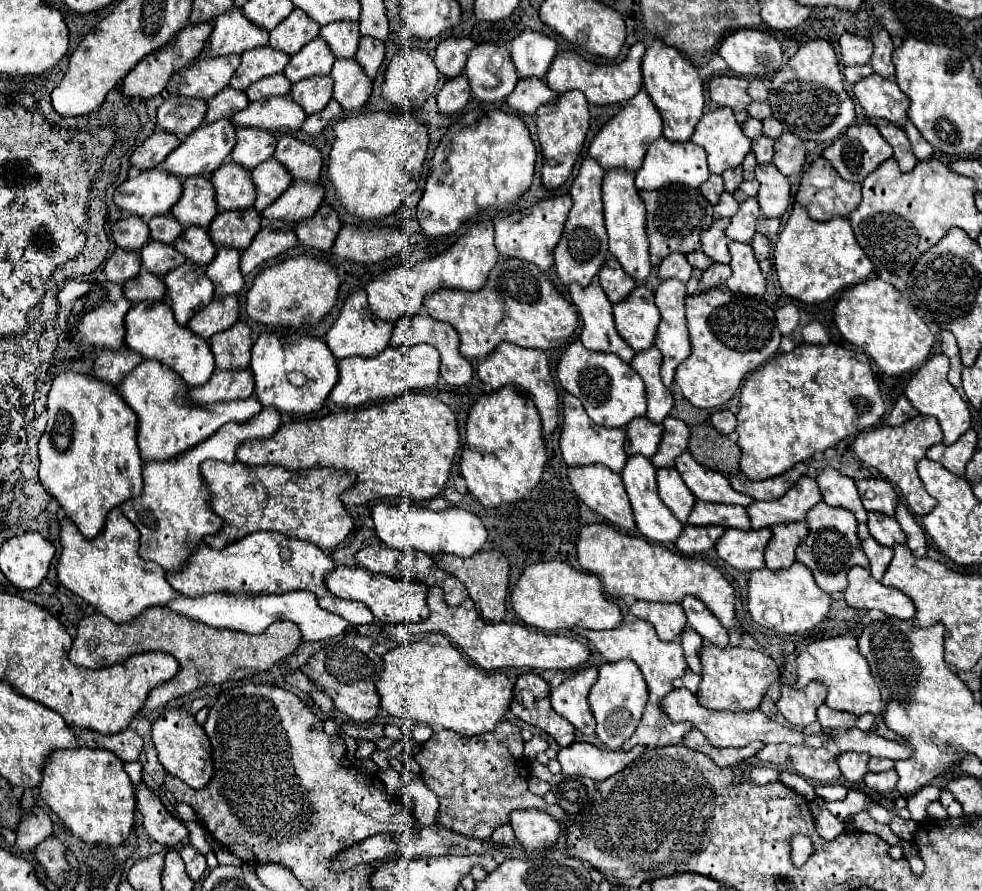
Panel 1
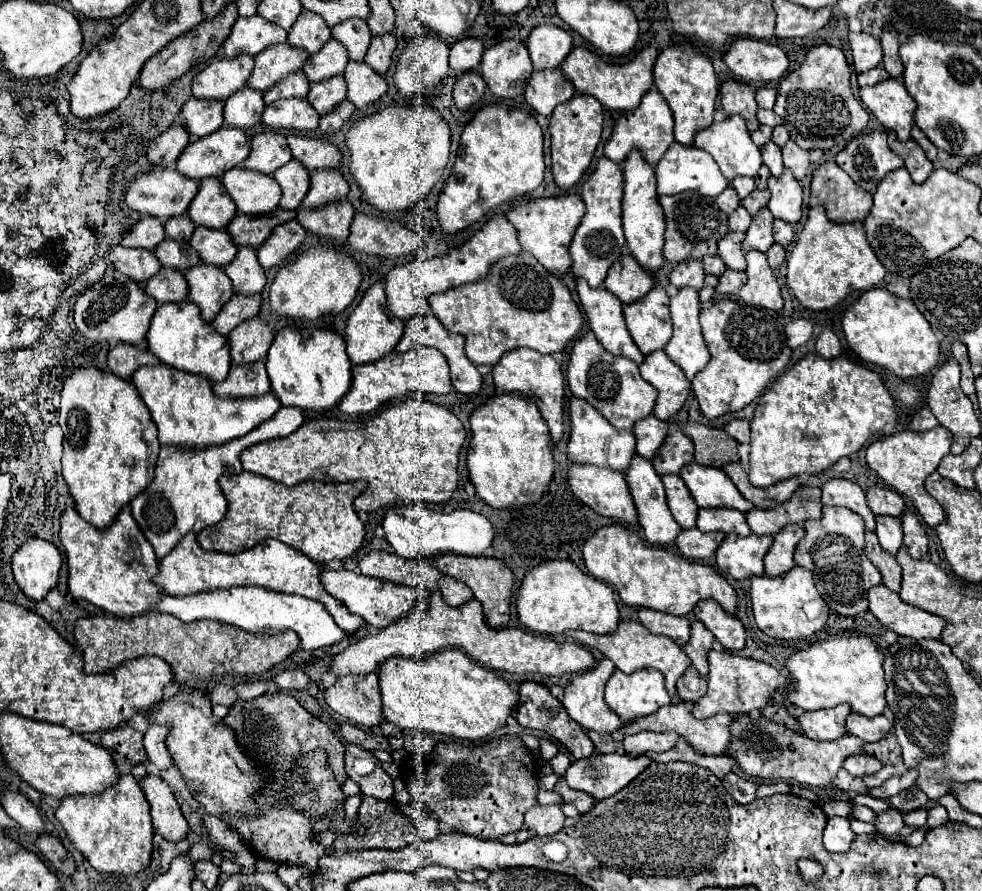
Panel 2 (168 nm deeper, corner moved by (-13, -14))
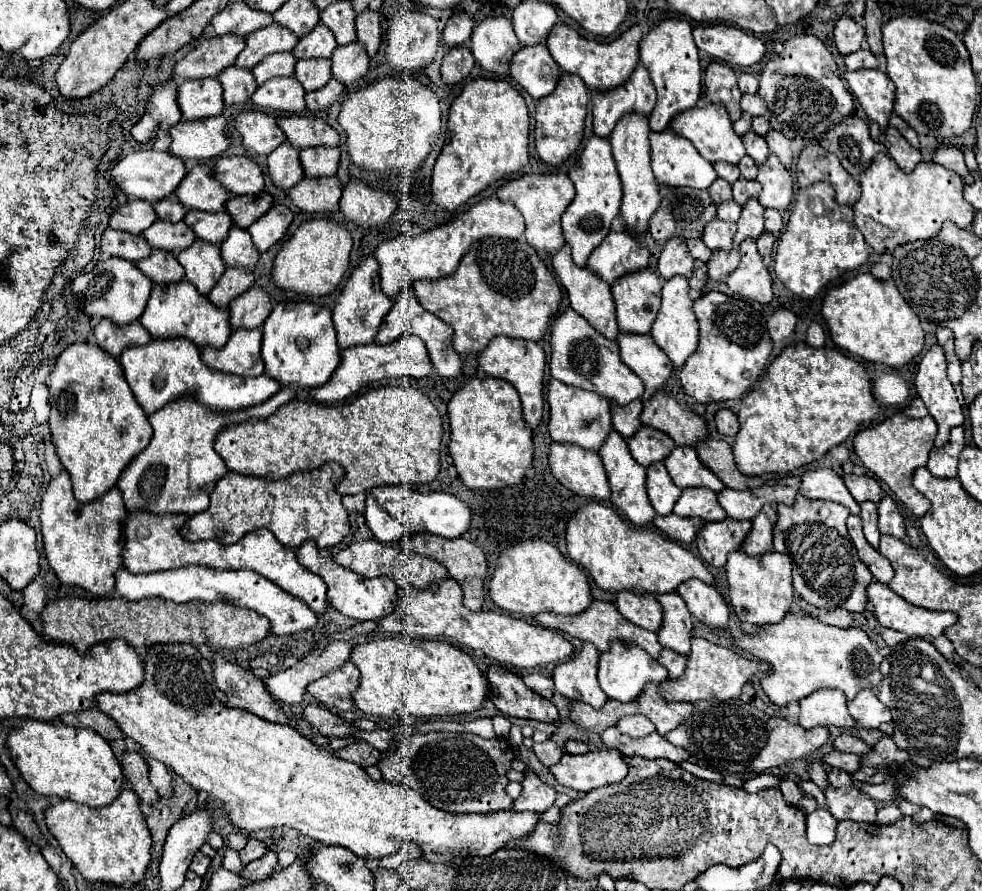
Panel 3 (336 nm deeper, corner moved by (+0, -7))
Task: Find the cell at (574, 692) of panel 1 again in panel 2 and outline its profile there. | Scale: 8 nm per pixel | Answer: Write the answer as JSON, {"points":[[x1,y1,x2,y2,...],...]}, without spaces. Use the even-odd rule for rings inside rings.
{"points":[[603,658,597,666,587,672,577,674,565,688,563,706,569,716,579,722,585,730,595,732,615,732,621,728,621,720,607,708,603,698,605,684,613,674,611,660]]}

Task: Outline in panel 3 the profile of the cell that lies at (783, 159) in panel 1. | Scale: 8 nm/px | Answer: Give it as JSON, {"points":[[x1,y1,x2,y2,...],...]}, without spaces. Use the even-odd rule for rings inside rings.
{"points":[[770,129,770,133,766,133,766,143,770,147,770,153,778,155,778,159,782,161,784,167,790,167,792,163,792,149,790,149,790,139,786,139,782,133]]}

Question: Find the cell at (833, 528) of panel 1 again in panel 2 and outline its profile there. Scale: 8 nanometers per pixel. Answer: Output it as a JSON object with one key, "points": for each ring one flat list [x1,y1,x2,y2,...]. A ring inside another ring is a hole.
{"points":[[823,506,823,516,819,520,807,520,803,528,805,536,793,554,795,564,811,570,817,592,833,612,839,616,859,616,867,612,867,592,871,586,881,584,881,574,863,552,863,518,847,508]]}

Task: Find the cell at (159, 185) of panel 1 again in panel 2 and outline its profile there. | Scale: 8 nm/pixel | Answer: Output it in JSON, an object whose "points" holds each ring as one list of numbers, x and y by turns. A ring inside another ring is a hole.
{"points":[[155,168,155,170,143,172,143,174,135,174,135,178,127,182,125,202,129,208,133,208,139,214,151,214,155,218,167,220,171,216,179,216,179,214,187,212,191,200,197,194,197,188,199,188,197,180,183,176,175,168]]}

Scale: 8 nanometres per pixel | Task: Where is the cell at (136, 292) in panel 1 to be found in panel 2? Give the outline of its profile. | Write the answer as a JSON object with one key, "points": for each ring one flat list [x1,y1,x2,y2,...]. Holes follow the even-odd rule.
{"points":[[161,268,145,284,145,292,157,302,183,302,187,298,187,280,173,268]]}

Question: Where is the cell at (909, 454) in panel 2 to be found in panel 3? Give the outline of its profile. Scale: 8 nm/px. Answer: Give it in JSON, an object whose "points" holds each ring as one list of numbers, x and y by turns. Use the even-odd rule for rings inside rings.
{"points":[[896,413,894,417,886,419,884,423,876,425,876,427,868,427,854,437,854,451,856,451,858,459,878,479,882,479,916,517,922,517,930,509,930,501,920,491,914,489,912,473,918,467,926,465,928,453,934,447,934,437,936,437,936,421,930,415,926,415,922,419,910,419,902,413]]}

